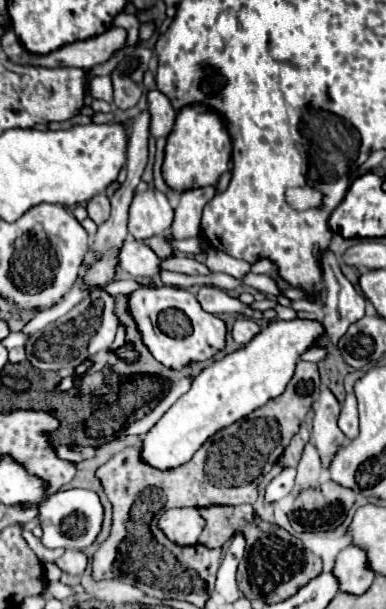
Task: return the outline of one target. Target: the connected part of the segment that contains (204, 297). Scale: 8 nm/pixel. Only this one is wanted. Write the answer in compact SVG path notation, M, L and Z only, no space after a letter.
M201 286L199 288L199 304L205 312L211 314L221 314L221 312L229 312L229 314L241 314L241 316L249 316L249 318L263 318L263 312L253 310L251 306L243 304L237 298L229 298L221 288L215 286Z

